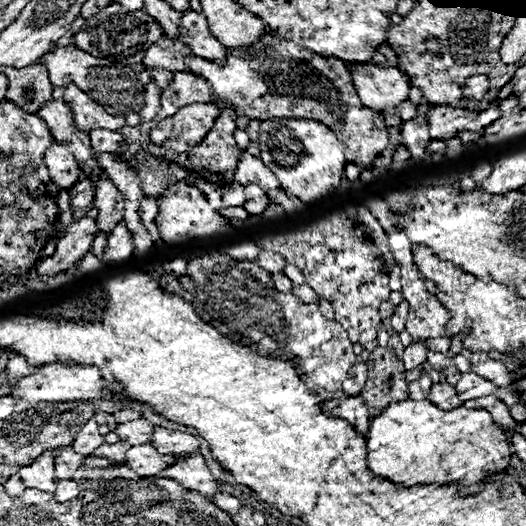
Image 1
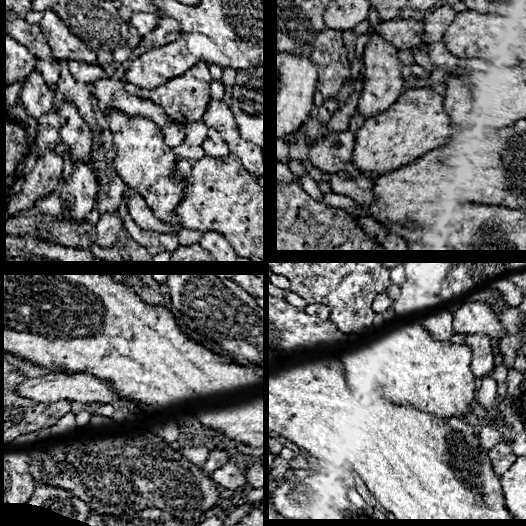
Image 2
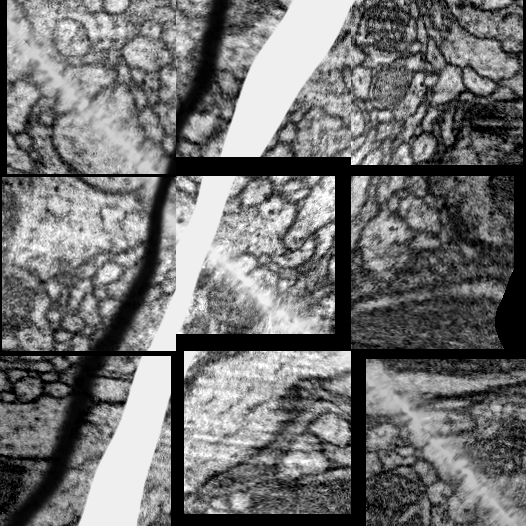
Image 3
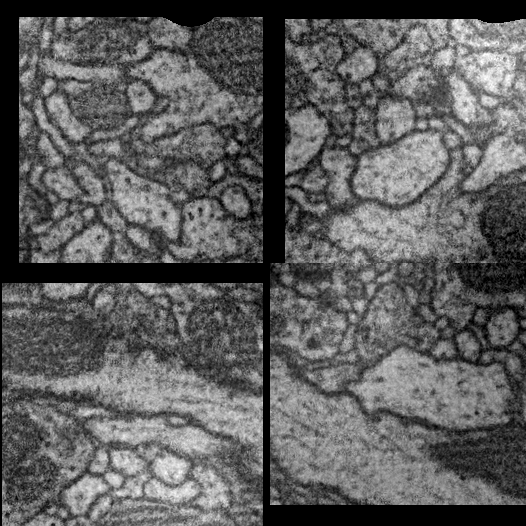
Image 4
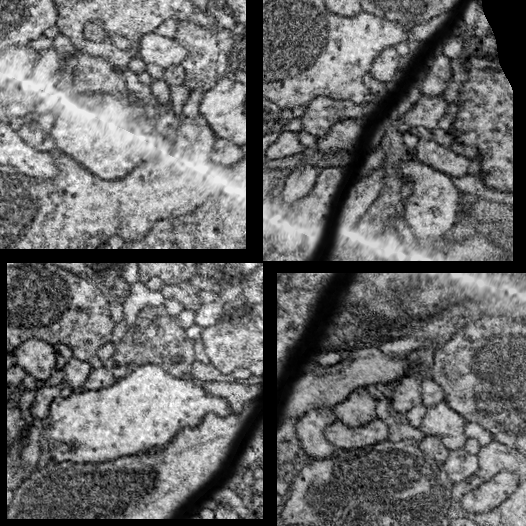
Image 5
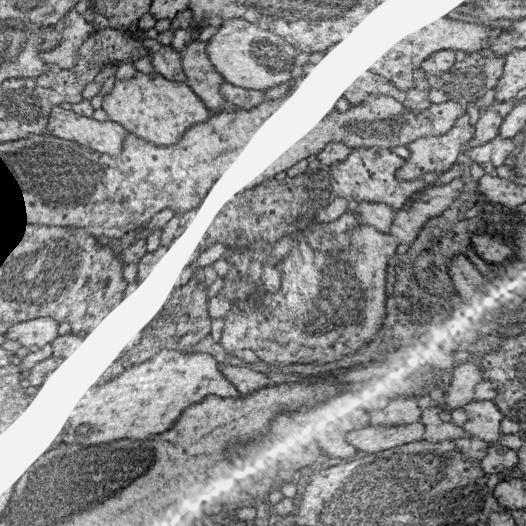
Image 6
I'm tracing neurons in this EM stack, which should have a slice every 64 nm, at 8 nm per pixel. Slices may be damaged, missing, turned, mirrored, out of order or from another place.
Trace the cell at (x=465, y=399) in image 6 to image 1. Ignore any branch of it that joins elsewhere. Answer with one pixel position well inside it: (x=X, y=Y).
(x=139, y=432)

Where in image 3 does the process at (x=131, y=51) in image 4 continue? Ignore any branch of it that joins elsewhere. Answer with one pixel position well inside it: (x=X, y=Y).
(x=388, y=27)

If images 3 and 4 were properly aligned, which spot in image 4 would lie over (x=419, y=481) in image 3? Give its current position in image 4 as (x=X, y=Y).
(x=104, y=515)

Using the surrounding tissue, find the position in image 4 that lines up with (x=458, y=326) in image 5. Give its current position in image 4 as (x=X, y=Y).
(x=57, y=398)

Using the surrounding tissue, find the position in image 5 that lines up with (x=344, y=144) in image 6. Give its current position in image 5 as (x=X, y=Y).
(x=309, y=175)

